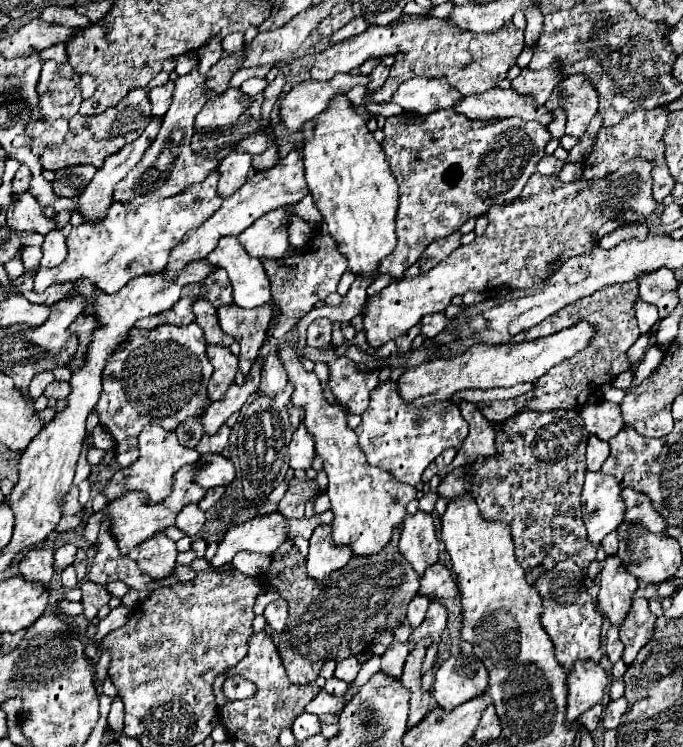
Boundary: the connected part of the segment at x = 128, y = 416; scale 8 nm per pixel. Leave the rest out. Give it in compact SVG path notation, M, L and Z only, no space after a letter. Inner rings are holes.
M191 323L185 327L161 325L157 329L131 329L129 337L117 347L117 353L109 357L103 369L103 393L95 405L99 425L107 429L115 439L115 457L121 467L129 467L137 459L137 437L149 423L163 425L167 431L175 431L187 417L199 415L207 407L207 375L213 367L205 357L205 337L199 325Z

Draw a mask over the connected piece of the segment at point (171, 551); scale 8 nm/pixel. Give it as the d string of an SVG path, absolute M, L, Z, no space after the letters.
M157 533L155 537L143 541L139 549L141 551L139 551L137 565L145 575L149 575L155 581L169 579L173 575L173 569L177 567L175 541L171 541L163 533Z

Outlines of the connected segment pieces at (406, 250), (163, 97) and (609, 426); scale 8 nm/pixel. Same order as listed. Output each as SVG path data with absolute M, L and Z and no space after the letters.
M403 111L403 113L397 115L397 117L389 117L389 119L385 121L383 131L385 131L385 139L383 139L381 147L385 149L391 171L399 184L399 211L397 211L397 247L395 247L395 251L393 251L389 257L385 257L385 259L381 261L381 265L377 267L377 271L379 271L379 273L387 273L387 275L391 275L393 279L401 279L403 273L405 273L405 269L419 261L419 257L423 255L423 251L427 249L427 245L429 245L431 241L443 239L443 237L447 237L447 235L451 235L451 233L455 233L455 231L459 231L459 227L461 227L469 217L479 217L479 215L487 213L487 209L489 209L491 205L503 205L503 203L515 201L515 199L521 195L521 189L525 187L525 183L527 183L527 179L531 177L531 173L537 171L537 163L539 163L539 159L545 155L545 145L547 145L547 141L551 139L551 133L549 133L547 127L543 127L541 123L531 123L531 121L527 123L527 121L521 121L521 119L517 119L517 117L497 117L497 119L489 119L489 121L473 121L473 119L461 117L461 115L455 113L455 111L437 111L437 113L425 115L425 117L421 117L421 115L417 115L417 113L405 113L405 111Z
M167 81L165 85L161 87L155 87L149 91L149 99L151 99L151 113L153 117L163 117L163 113L169 109L171 105L171 95L173 95L173 89L175 89L175 83L173 81Z
M609 401L585 405L581 409L581 417L585 419L587 431L597 435L601 441L609 441L623 429L621 409L619 409L619 405L609 403Z

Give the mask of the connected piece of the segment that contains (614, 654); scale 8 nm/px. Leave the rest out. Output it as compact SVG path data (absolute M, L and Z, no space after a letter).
M611 625L609 631L607 631L607 657L609 657L611 663L615 663L615 661L621 659L621 653L623 653L623 643L619 641L617 627Z

